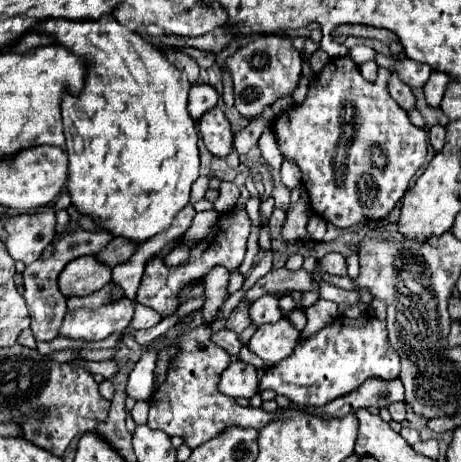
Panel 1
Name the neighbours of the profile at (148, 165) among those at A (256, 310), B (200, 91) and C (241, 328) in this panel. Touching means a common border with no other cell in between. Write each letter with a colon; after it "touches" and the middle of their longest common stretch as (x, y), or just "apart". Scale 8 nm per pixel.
A: apart
B: touches (186, 105)
C: apart

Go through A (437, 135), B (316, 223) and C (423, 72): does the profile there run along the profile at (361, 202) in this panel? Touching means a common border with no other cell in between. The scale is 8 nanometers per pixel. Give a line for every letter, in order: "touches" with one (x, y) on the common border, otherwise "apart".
A: touches (427, 136)
B: touches (322, 218)
C: touches (386, 67)

